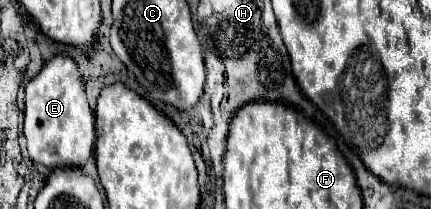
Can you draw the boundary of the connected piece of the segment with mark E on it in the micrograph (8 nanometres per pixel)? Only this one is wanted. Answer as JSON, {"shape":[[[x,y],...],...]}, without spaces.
{"shape":[[[54,56],[44,64],[40,74],[26,84],[24,134],[28,140],[30,158],[48,168],[80,168],[92,156],[96,140],[94,114],[90,112],[84,82],[74,60],[66,56]]]}

